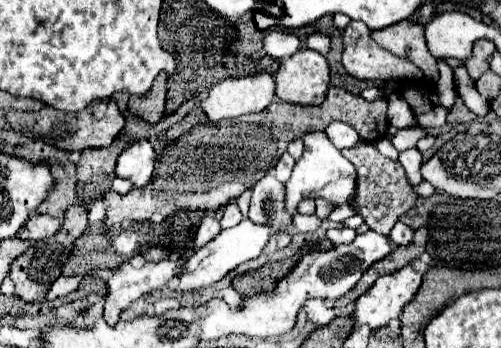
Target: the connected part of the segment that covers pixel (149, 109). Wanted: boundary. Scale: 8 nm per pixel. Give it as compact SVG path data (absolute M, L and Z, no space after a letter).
M162 71L156 79L152 89L146 95L134 95L128 101L128 109L148 121L148 123L158 123L164 117L164 105L166 105L166 79L168 75Z

